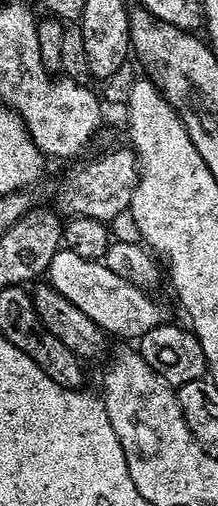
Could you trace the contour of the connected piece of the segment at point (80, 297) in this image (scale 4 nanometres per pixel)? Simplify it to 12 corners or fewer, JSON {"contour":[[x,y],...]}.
{"contour":[[58,249],[47,281],[117,339],[162,324],[146,290]]}

